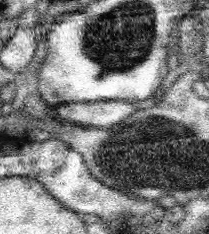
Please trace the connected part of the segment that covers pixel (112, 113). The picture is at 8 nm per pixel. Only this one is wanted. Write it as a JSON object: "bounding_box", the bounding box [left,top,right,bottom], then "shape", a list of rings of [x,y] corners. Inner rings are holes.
{"bounding_box":[54,100,135,128],"shape":[[[99,100],[99,104],[63,103],[54,109],[61,118],[81,127],[111,128],[123,122],[135,108],[135,103],[129,101]]]}

